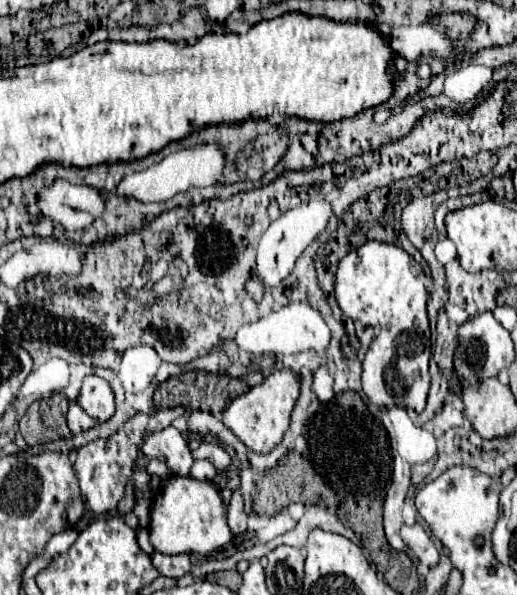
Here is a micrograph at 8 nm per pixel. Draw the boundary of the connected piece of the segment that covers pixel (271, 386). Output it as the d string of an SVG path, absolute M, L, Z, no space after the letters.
M291 370L273 372L263 380L263 384L251 388L245 396L239 396L223 410L223 424L253 452L267 454L281 440L285 430L289 428L289 416L299 396L299 378Z

